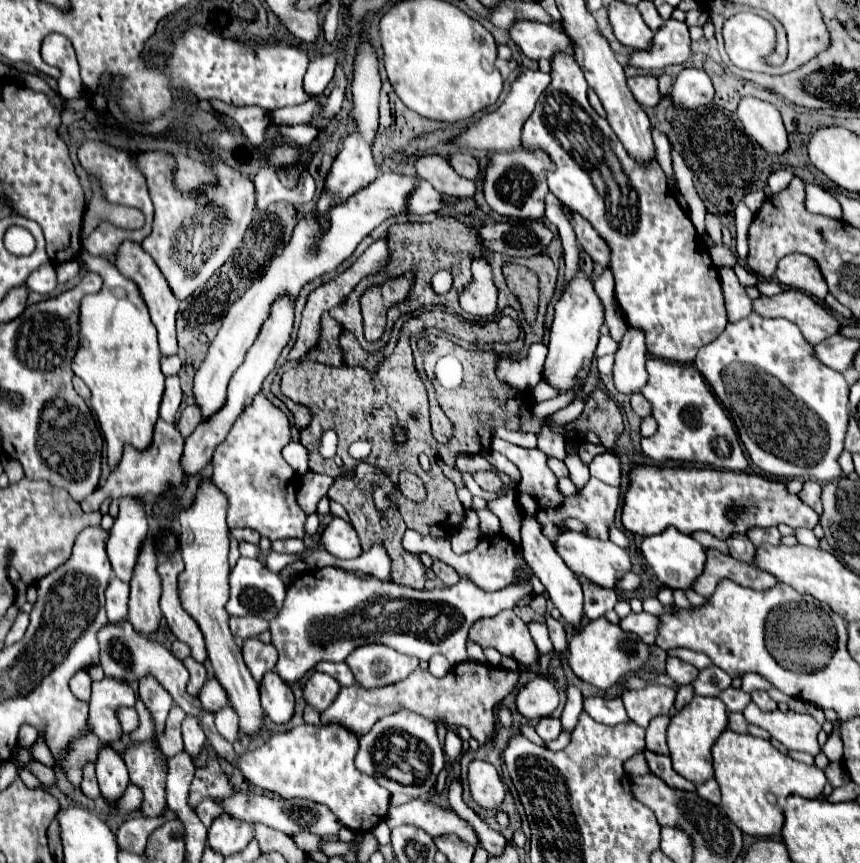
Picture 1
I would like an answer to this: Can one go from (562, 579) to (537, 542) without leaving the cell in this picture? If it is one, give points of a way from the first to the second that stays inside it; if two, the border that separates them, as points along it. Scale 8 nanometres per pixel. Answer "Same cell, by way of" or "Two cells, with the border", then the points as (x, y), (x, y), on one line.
Same cell, by way of (546, 561)

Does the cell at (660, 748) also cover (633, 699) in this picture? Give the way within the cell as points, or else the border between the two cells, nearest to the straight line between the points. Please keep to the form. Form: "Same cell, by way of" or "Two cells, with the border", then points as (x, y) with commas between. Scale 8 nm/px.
Two cells, with the border (646, 729), (647, 726), (650, 724), (650, 721), (652, 721), (652, 719), (656, 719), (662, 716), (669, 716)

